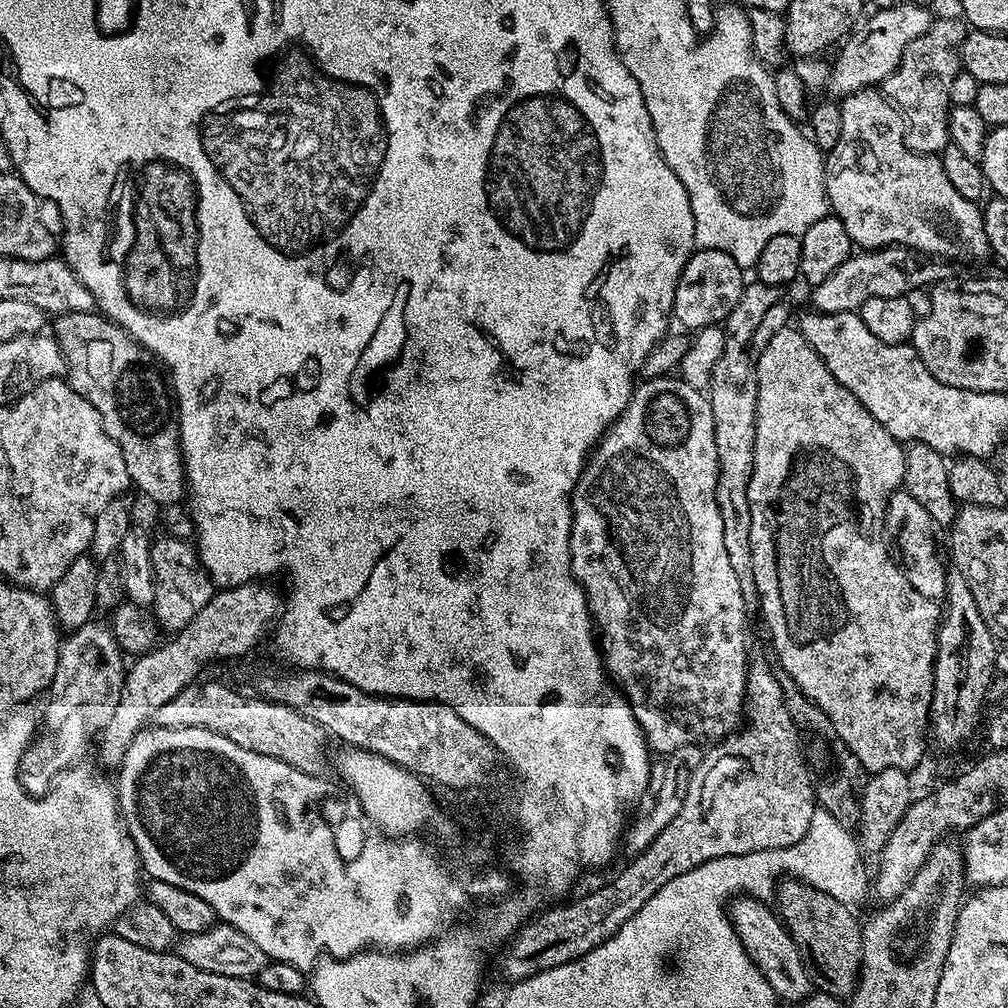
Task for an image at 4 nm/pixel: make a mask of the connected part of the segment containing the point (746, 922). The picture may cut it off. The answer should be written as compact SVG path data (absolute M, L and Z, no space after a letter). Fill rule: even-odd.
M741 894L727 905L728 919L732 921L732 929L738 934L746 954L758 966L762 978L770 982L770 990L774 990L777 1001L788 1003L794 1006L800 1000L811 996L814 987L811 979L807 976L806 966L799 957L798 947L794 944L794 938L785 928L784 921L779 915L762 900L755 900L754 897Z

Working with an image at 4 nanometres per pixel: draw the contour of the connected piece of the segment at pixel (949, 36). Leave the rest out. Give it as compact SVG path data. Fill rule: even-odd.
M933 19L926 32L906 46L900 64L884 79L882 91L896 105L904 118L904 143L910 150L939 154L950 142L948 139L948 109L950 82L962 71L960 43L964 41L965 25L959 19Z

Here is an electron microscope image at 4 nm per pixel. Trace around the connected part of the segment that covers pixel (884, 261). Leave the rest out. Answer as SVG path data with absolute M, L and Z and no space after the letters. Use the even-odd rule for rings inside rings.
M892 245L886 248L853 253L830 276L813 287L813 309L819 312L840 313L859 311L862 302L874 297L900 297L912 291L949 279L953 272L949 263L932 258L922 259L909 248Z

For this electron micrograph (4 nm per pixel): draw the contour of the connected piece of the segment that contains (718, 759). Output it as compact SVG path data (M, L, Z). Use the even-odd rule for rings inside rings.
M753 655L748 661L746 686L744 687L744 716L746 723L739 730L729 732L723 740L715 741L705 751L702 762L692 772L688 787L684 789L681 809L674 820L640 855L631 857L624 870L616 878L572 900L569 904L560 904L549 912L537 911L535 915L521 924L511 941L499 949L500 957L496 960L496 972L507 982L519 982L534 974L542 974L542 970L554 970L554 966L566 966L566 962L574 962L590 950L602 946L634 914L638 912L666 884L670 878L678 874L686 874L686 870L694 870L694 866L702 866L702 862L710 862L714 858L741 856L758 850L774 850L785 848L798 842L808 832L810 818L818 807L814 779L804 765L800 754L801 729L790 718L790 710L786 710L786 702L782 698L782 686L778 686L778 678L762 657Z

